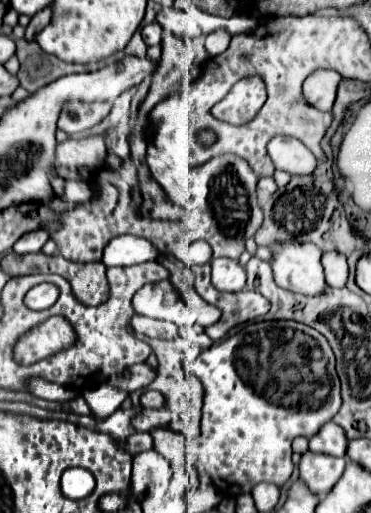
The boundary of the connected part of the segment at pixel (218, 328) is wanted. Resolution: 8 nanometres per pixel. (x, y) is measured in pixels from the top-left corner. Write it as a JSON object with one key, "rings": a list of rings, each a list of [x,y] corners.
{"rings":[[[200,267],[200,279],[196,285],[196,291],[200,293],[200,297],[204,297],[204,301],[216,305],[222,311],[222,319],[206,329],[206,335],[212,341],[222,339],[232,327],[262,317],[268,313],[270,309],[270,301],[256,293],[256,291],[248,291],[248,293],[222,293],[218,291],[212,283],[210,283],[210,267]]]}

